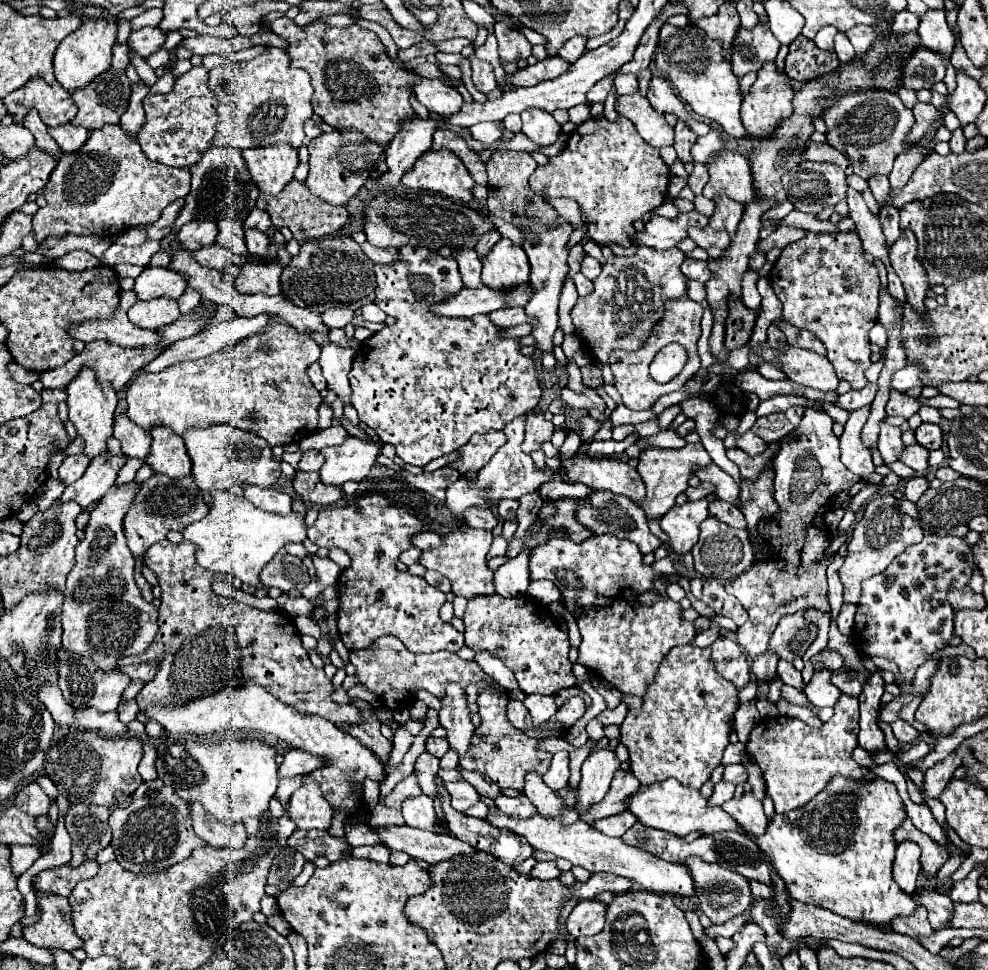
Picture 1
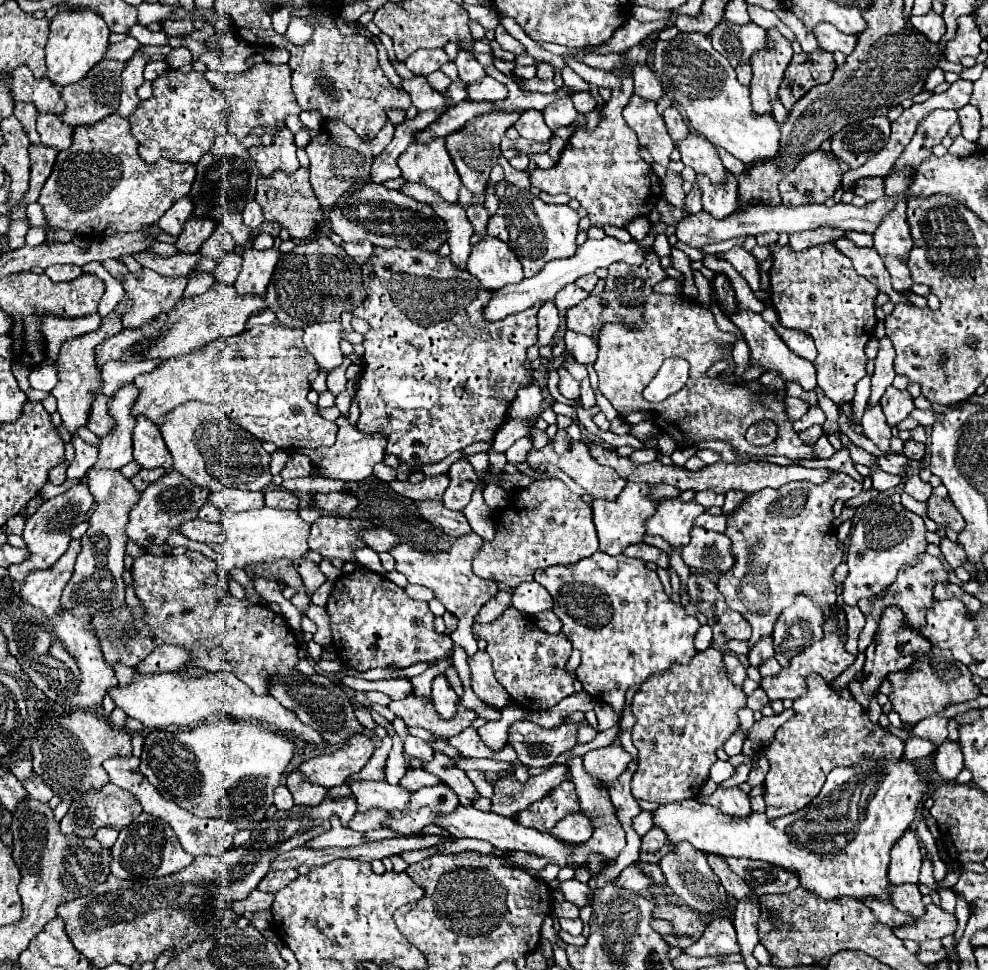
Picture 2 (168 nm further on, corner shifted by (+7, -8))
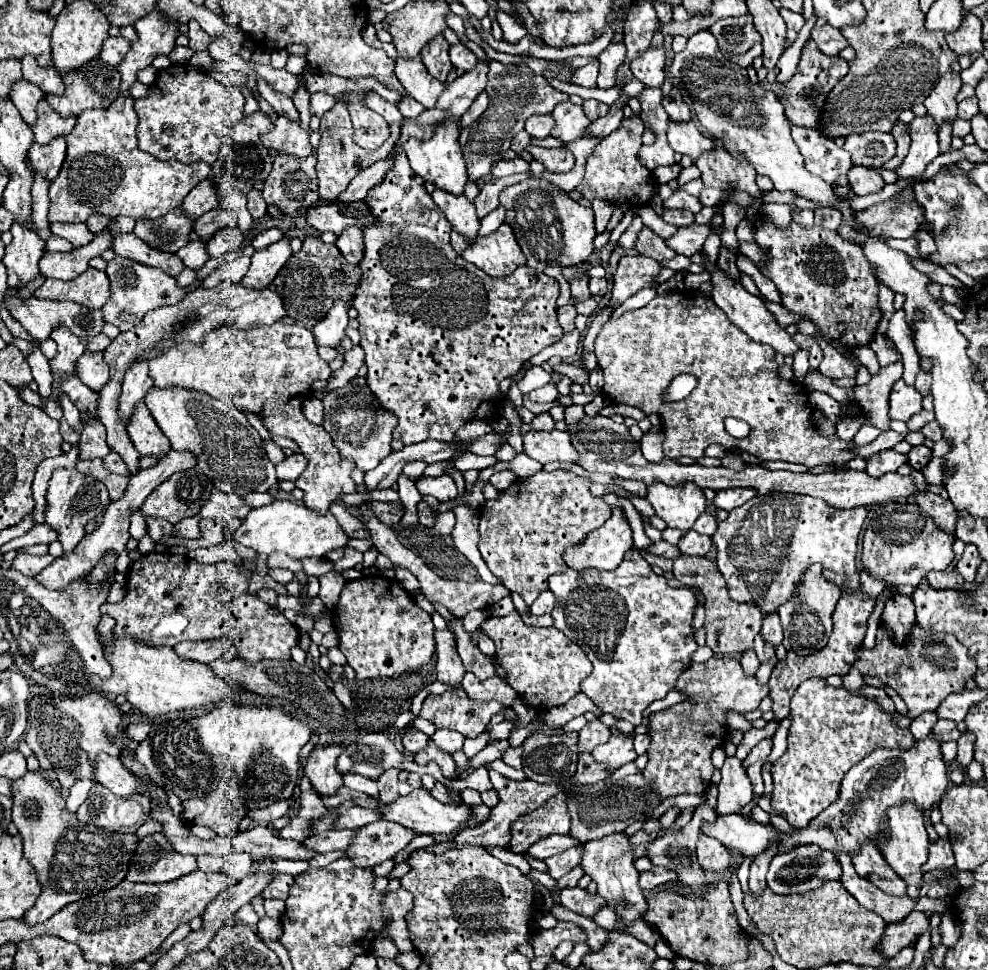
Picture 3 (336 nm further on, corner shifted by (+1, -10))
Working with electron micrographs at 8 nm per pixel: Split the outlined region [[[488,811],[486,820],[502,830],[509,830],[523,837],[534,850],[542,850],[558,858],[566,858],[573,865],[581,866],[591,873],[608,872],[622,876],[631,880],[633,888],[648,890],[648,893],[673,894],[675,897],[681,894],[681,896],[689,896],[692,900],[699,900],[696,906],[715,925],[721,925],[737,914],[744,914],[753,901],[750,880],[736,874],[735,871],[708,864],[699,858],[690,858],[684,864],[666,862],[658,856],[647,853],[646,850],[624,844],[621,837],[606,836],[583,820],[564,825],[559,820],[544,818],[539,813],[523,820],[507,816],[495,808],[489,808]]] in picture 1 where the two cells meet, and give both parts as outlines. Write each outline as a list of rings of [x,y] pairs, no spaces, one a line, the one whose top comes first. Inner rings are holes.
[[[489,808],[488,811],[486,820],[502,830],[509,830],[523,837],[524,841],[529,842],[534,850],[542,850],[558,858],[566,858],[573,865],[581,866],[591,873],[608,872],[622,876],[631,880],[633,888],[648,890],[648,893],[673,894],[675,897],[681,894],[681,896],[689,896],[692,900],[696,897],[694,875],[691,874],[688,866],[666,862],[658,856],[647,853],[646,850],[624,844],[621,837],[606,836],[583,820],[564,825],[559,820],[544,818],[539,813],[523,820],[507,816],[495,808]]]
[[[696,857],[684,862],[684,865],[688,866],[691,874],[694,875],[695,891],[697,891],[695,900],[699,900],[696,906],[711,919],[713,924],[721,925],[737,914],[744,914],[750,908],[753,896],[750,880],[744,876],[736,874],[735,871],[708,864]]]

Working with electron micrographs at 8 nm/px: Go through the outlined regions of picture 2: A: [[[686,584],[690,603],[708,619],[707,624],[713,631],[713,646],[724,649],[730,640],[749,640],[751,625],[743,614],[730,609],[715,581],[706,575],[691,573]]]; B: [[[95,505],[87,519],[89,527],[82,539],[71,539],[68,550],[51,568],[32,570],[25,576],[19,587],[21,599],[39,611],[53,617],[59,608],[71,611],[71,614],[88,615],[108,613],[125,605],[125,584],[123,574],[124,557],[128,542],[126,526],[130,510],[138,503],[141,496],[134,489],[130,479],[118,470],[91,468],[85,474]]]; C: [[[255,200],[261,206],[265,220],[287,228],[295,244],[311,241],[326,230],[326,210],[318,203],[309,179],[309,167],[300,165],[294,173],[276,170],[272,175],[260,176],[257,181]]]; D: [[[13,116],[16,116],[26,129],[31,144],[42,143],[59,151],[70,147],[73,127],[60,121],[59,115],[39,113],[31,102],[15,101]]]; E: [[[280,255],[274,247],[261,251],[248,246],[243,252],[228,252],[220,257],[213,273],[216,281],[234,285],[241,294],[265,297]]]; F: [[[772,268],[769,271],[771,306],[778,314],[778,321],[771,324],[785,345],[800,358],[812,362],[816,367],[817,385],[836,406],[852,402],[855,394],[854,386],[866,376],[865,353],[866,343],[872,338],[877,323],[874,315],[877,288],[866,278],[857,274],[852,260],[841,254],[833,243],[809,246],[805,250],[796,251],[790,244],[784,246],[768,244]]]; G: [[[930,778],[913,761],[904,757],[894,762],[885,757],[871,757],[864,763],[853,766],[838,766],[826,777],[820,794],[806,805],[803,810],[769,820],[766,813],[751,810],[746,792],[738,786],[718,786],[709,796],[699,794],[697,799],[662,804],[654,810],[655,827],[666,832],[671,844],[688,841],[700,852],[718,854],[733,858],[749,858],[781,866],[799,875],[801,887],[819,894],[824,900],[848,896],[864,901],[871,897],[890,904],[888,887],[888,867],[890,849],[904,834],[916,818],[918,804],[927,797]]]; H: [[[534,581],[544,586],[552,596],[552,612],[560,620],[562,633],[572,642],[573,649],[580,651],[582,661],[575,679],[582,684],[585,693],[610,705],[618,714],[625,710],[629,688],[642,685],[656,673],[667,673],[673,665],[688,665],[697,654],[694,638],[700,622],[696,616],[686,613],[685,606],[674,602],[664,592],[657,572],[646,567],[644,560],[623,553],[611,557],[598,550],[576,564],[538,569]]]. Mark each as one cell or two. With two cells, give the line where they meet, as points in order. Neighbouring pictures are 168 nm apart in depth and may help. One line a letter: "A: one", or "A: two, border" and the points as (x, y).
A: one
B: two, border (81, 539), (81, 549), (76, 556), (73, 573), (61, 591), (61, 606)
C: one
D: two, border (39, 113), (36, 116), (36, 130), (40, 142)
E: two, border (241, 252), (242, 261), (233, 281), (234, 284)
F: two, border (778, 321), (787, 327), (800, 329), (811, 339), (816, 349), (813, 363)
G: two, border (696, 801), (714, 805), (724, 813), (734, 816), (743, 817), (752, 812)
H: one

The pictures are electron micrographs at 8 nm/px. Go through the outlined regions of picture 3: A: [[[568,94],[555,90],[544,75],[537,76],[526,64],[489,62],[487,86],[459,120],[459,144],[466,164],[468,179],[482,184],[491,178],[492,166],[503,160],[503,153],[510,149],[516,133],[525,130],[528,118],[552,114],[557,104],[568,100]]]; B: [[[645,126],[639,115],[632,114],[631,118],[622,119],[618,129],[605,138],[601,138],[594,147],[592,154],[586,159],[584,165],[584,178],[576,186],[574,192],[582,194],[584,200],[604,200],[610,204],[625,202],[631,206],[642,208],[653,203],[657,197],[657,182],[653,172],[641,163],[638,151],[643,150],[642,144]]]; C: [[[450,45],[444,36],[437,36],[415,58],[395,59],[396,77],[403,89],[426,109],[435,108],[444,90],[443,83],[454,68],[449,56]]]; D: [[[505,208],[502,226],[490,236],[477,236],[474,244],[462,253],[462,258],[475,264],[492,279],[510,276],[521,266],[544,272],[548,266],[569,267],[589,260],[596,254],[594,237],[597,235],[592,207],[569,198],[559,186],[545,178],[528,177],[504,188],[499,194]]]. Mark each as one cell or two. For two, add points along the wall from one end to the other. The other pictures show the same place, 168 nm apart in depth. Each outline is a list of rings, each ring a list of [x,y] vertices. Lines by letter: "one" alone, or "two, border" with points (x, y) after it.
A: two, border (485, 90), (488, 105), (472, 123), (461, 127)
B: one
C: two, border (420, 55), (421, 62), (427, 71), (443, 82)
D: two, border (504, 223), (507, 223), (511, 228), (517, 245), (525, 257), (526, 264)

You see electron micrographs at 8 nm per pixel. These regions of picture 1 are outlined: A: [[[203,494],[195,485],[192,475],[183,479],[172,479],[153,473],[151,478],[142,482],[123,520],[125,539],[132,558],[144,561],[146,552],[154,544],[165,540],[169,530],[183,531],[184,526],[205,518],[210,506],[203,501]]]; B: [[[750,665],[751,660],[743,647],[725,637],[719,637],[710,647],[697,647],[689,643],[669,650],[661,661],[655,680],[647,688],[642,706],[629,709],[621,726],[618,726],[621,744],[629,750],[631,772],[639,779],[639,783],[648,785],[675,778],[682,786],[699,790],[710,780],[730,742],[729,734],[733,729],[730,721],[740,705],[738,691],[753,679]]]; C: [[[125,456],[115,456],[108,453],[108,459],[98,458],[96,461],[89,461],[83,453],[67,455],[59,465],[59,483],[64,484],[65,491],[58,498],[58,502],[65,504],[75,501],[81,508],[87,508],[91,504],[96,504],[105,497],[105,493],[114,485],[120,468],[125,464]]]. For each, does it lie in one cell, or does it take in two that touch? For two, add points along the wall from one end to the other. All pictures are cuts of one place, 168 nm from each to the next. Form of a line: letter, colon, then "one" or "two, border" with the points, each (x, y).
A: one
B: two, border (710, 647), (709, 658), (711, 664), (738, 690)
C: two, border (90, 461), (84, 472), (75, 481), (66, 486)

